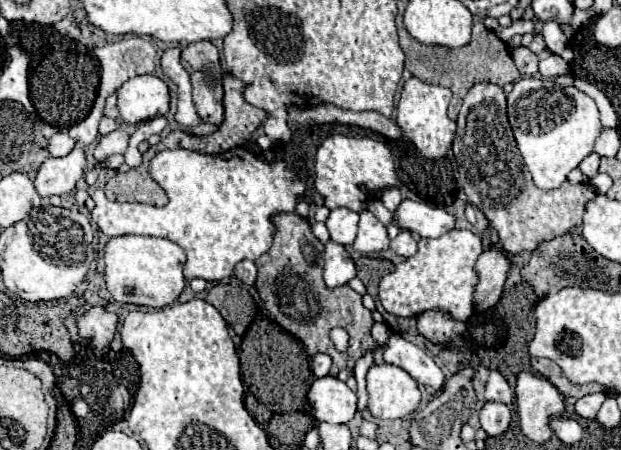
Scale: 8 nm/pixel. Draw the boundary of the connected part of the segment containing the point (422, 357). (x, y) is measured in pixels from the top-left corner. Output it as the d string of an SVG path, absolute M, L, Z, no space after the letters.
M391 335L383 347L383 361L405 369L419 385L429 385L435 391L443 387L443 373L435 361L419 347L403 339L401 335Z

